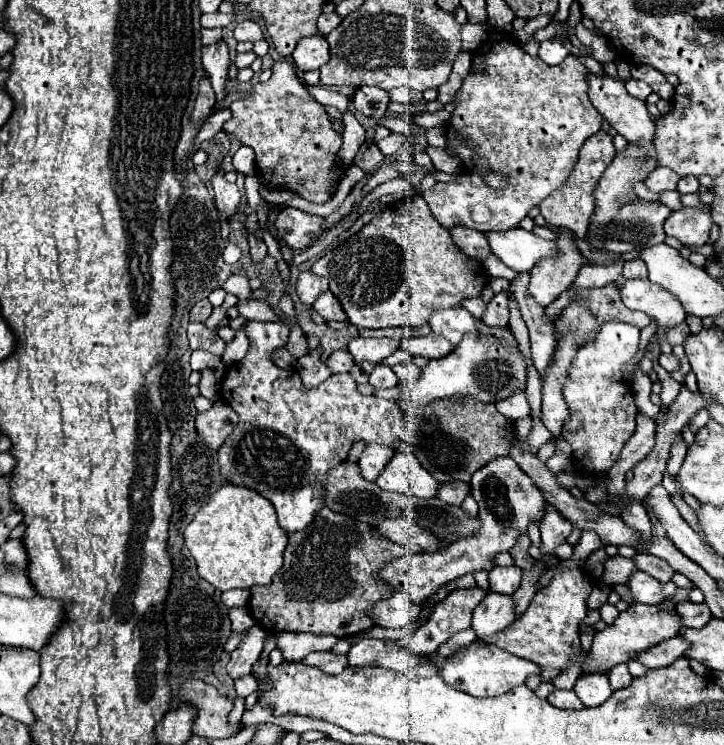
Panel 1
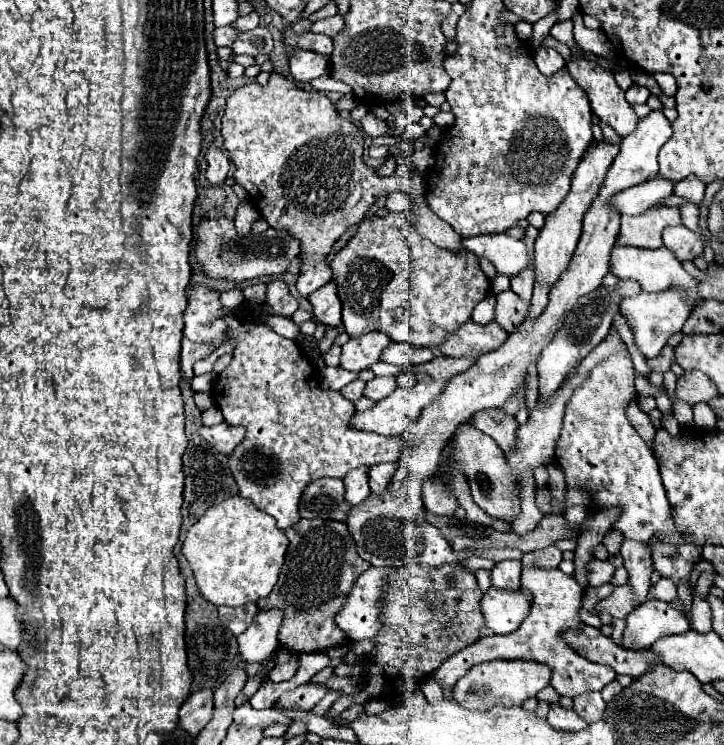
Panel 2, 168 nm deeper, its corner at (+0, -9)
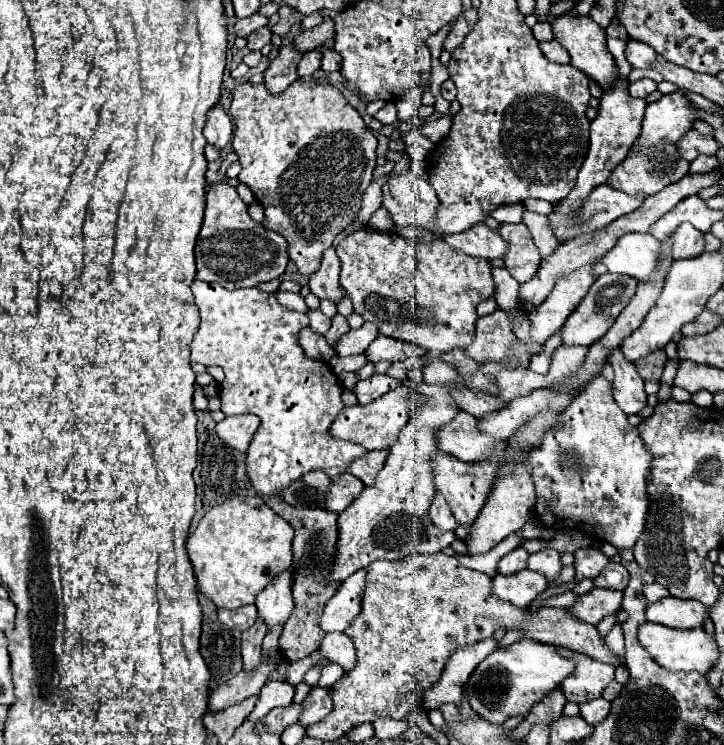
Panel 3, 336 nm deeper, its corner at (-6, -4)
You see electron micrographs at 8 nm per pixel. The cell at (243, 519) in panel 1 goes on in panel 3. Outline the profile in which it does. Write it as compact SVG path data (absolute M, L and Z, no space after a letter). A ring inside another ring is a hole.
M236 497L214 509L210 509L198 523L196 531L186 539L186 551L194 565L194 575L198 579L198 589L216 603L216 607L238 609L242 605L254 603L256 595L266 589L266 585L292 565L292 539L294 529L280 515L276 515L262 497Z

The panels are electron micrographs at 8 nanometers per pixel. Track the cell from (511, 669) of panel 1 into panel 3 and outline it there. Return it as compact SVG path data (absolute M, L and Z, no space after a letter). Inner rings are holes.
M520 639L508 647L500 647L496 653L490 653L472 673L472 677L466 683L466 697L470 707L482 717L492 723L504 723L506 719L528 713L536 701L540 701L544 695L548 695L552 689L556 689L570 673L574 671L572 661L562 657L554 645L536 643L532 639Z

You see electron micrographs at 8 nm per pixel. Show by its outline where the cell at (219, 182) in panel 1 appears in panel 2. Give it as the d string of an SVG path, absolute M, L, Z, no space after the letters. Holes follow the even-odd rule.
M212 142L212 144L208 146L204 158L208 160L208 168L206 168L206 178L208 178L208 182L210 182L212 186L224 184L224 180L226 180L226 176L228 176L228 166L230 166L224 150Z

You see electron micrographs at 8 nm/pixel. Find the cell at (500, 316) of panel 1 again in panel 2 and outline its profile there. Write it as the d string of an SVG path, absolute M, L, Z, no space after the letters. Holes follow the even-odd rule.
M512 290L500 292L496 296L498 304L496 304L496 322L506 330L506 332L514 332L526 318L530 304L522 302L522 298L518 298L518 294L514 294Z

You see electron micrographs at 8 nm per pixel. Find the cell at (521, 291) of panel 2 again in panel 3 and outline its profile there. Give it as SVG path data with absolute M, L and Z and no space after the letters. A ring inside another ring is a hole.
M524 223L518 225L502 225L498 233L510 243L508 257L504 257L506 269L518 283L530 281L538 267L540 267L540 255L532 241L532 235Z

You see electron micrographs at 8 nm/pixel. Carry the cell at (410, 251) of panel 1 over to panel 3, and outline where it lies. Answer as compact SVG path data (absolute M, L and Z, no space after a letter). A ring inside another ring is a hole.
M358 227L338 243L336 253L342 261L340 283L354 305L354 313L364 321L376 323L382 335L416 343L432 353L444 353L456 347L464 349L464 345L470 345L478 319L476 305L494 295L490 261L460 253L442 241L442 237L434 237L430 241L424 237L408 239L392 231Z

